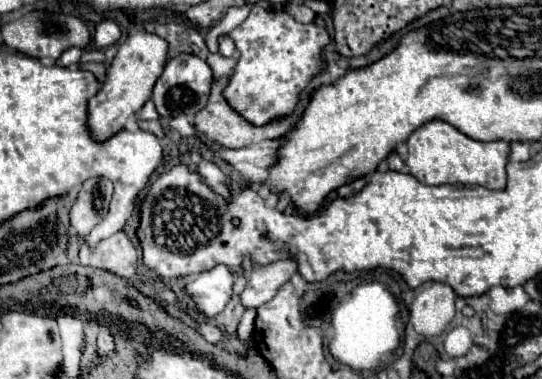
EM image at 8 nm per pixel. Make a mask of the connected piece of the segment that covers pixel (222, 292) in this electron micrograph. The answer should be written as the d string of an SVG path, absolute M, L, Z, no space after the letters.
M220 264L190 280L186 284L186 292L194 298L198 310L204 316L214 318L226 308L232 296L232 284L234 284L232 272L228 272L228 266Z

